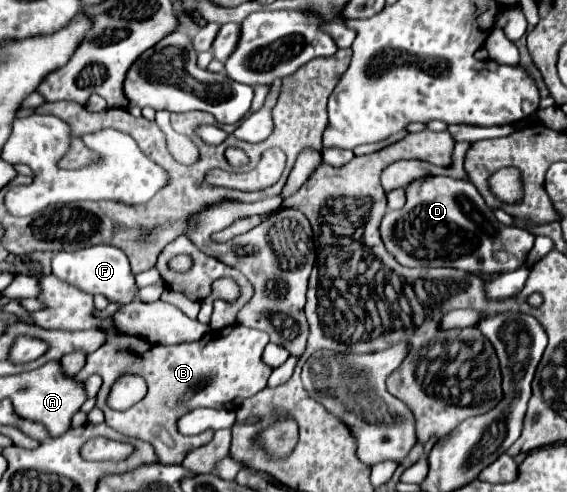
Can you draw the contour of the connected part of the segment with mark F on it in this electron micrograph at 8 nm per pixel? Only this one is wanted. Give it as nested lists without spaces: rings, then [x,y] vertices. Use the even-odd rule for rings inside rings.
[[[94,245],[88,249],[78,249],[72,253],[56,253],[54,255],[54,275],[62,281],[70,281],[70,285],[78,285],[86,289],[86,293],[100,293],[110,303],[128,305],[138,299],[138,285],[134,281],[134,273],[130,271],[130,263],[124,251],[112,245]]]

